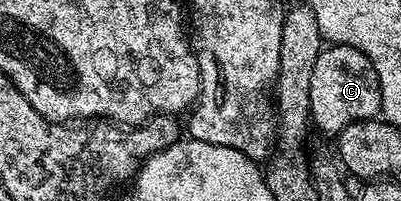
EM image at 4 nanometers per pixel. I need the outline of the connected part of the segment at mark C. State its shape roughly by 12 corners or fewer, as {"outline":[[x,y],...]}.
{"outline":[[326,46],[313,65],[312,122],[336,136],[381,112],[367,55]]}

